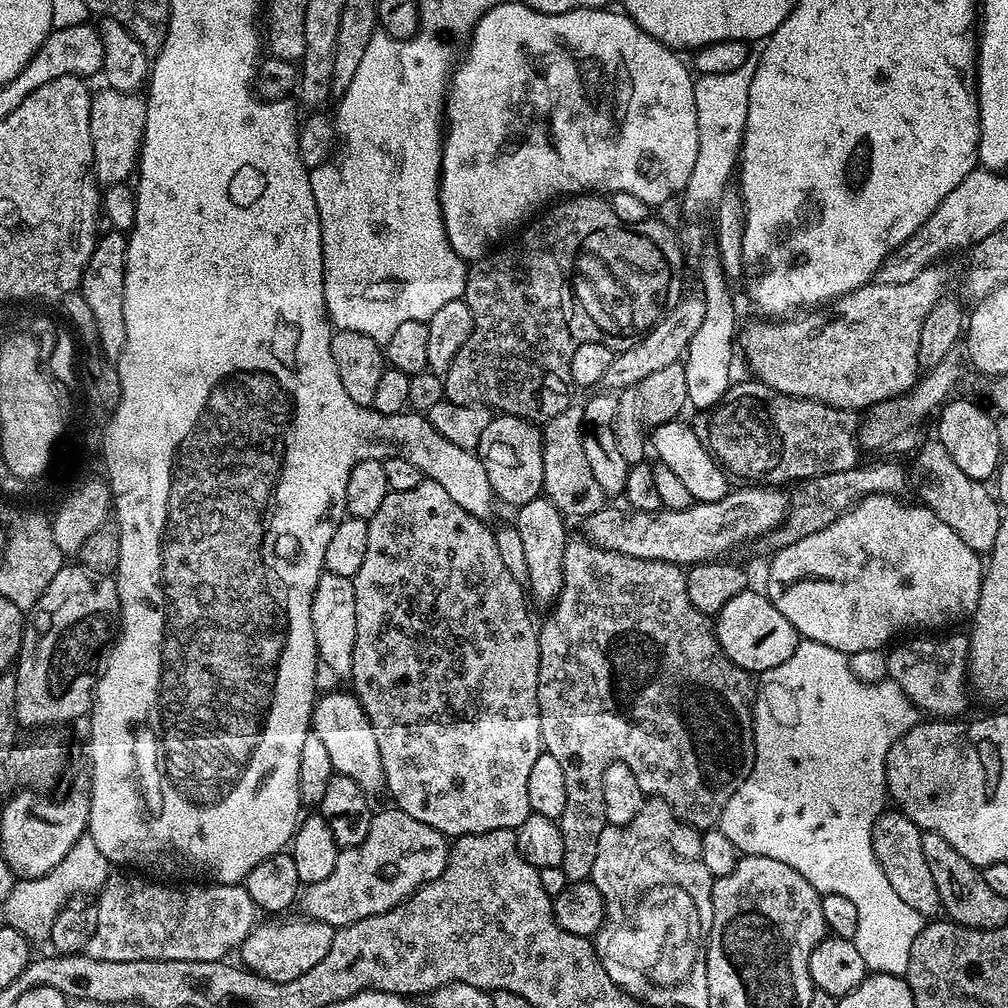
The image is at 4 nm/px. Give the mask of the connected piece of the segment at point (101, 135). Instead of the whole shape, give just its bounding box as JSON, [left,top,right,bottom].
[90,86,146,186]

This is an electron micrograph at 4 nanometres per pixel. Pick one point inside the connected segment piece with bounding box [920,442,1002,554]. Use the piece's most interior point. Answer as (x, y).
(968, 506)

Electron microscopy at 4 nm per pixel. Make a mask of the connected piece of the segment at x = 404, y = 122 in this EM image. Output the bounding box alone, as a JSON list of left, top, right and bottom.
[310,30,468,346]

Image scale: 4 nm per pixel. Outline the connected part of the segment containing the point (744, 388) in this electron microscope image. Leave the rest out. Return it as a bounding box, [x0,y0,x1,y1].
[706,383,862,486]

